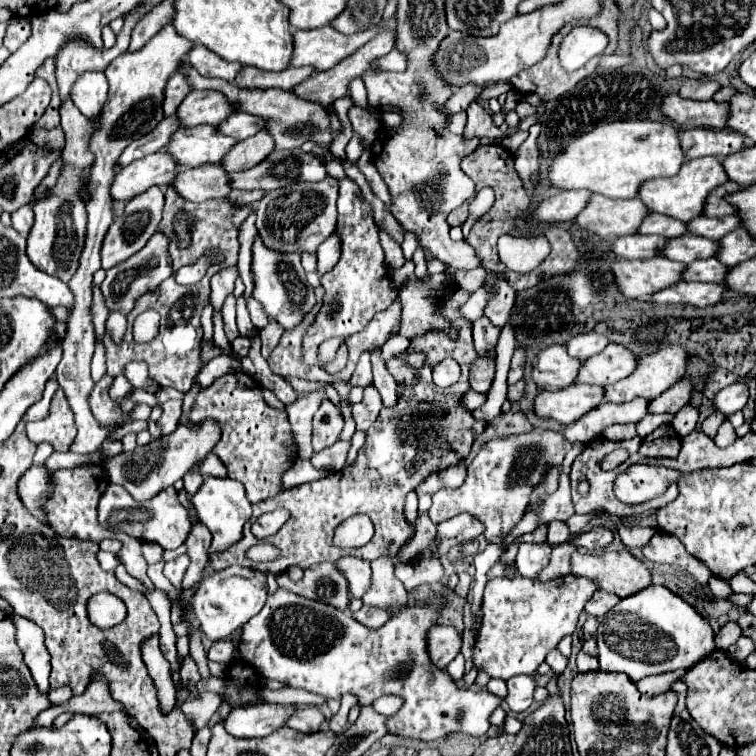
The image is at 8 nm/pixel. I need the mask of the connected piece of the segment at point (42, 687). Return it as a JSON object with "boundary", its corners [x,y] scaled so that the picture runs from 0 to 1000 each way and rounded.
{"boundary":[[[17,813],[22,829],[22,853],[30,861],[33,880],[38,882],[52,917],[65,917],[65,861],[57,853],[57,835],[38,819]]]}

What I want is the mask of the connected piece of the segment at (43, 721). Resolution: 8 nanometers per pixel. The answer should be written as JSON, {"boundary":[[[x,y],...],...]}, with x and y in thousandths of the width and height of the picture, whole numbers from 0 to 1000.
{"boundary":[[[65,935],[65,938],[54,940],[54,943],[46,948],[44,962],[67,962],[67,959],[70,959],[70,951],[73,951],[75,946],[81,946],[81,943],[83,943],[81,935]]]}

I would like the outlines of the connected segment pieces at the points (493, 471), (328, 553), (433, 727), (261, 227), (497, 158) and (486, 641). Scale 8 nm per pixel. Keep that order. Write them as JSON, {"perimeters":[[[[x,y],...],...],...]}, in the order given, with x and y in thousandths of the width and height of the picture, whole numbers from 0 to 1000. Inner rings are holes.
{"perimeters":[[[[705,570],[676,578],[649,581],[623,610],[618,634],[604,647],[581,647],[573,655],[567,684],[573,692],[591,689],[612,676],[626,679],[642,692],[642,708],[647,716],[660,718],[663,710],[694,681],[702,647],[716,636],[721,612],[739,615],[747,604],[747,575],[739,570]]],[[[597,380],[597,388],[581,398],[578,411],[594,422],[594,427],[604,427],[604,448],[594,448],[589,438],[565,438],[562,443],[552,443],[552,448],[544,448],[544,456],[538,464],[520,470],[515,478],[530,478],[536,480],[536,470],[546,464],[560,464],[562,475],[562,491],[554,493],[554,504],[546,509],[541,507],[533,517],[536,533],[544,546],[528,544],[528,538],[507,538],[499,557],[485,567],[485,581],[483,589],[475,594],[475,602],[470,612],[459,615],[456,623],[440,626],[435,631],[419,634],[414,639],[401,639],[396,644],[388,644],[382,649],[374,649],[356,660],[364,671],[374,671],[385,679],[382,689],[366,702],[366,726],[369,737],[356,745],[335,745],[327,739],[327,729],[335,721],[343,721],[343,713],[332,705],[332,689],[324,692],[321,697],[321,713],[303,724],[300,729],[290,731],[279,742],[282,755],[298,753],[298,747],[316,745],[321,750],[335,750],[343,755],[361,755],[361,758],[374,758],[385,747],[396,747],[398,753],[411,750],[414,745],[425,742],[446,742],[454,734],[472,734],[478,739],[499,739],[499,737],[522,737],[525,729],[530,726],[536,716],[549,705],[546,694],[536,687],[533,671],[536,671],[536,657],[541,649],[546,649],[554,639],[560,639],[567,628],[581,626],[586,620],[594,620],[597,615],[604,615],[610,607],[615,607],[626,591],[631,567],[642,567],[644,560],[634,557],[626,552],[626,546],[612,538],[612,522],[623,515],[620,512],[620,488],[626,478],[631,475],[631,467],[626,462],[626,427],[620,422],[610,422],[610,403],[618,401],[623,393],[620,385],[612,385],[607,380]],[[599,472],[610,480],[612,496],[607,501],[607,509],[583,515],[573,509],[570,504],[570,488],[578,483],[583,475]],[[470,679],[483,679],[491,684],[496,694],[496,708],[488,716],[488,721],[475,724],[475,726],[448,726],[440,721],[440,702],[443,697],[470,681]]],[[[366,779],[366,784],[356,787],[345,811],[340,811],[335,819],[329,819],[321,827],[319,869],[327,877],[335,877],[335,882],[340,882],[340,888],[345,888],[348,896],[372,901],[382,909],[406,911],[417,919],[427,919],[430,925],[451,925],[451,919],[464,917],[472,922],[472,930],[480,935],[507,919],[530,922],[533,925],[530,938],[522,946],[512,948],[509,954],[512,967],[517,972],[562,980],[562,983],[570,983],[575,978],[583,978],[594,970],[607,970],[607,967],[615,972],[636,975],[644,970],[647,946],[660,933],[663,925],[639,911],[634,914],[607,911],[599,896],[589,885],[573,882],[567,872],[565,837],[567,837],[567,829],[578,827],[589,800],[591,800],[591,790],[583,784],[575,784],[565,795],[536,800],[533,806],[520,811],[517,819],[507,829],[488,832],[472,824],[462,808],[448,808],[446,803],[435,803],[433,798],[388,787],[380,779]],[[607,940],[612,940],[610,956],[602,954],[602,946]]],[[[433,234],[425,242],[388,242],[356,253],[337,279],[340,308],[351,327],[377,335],[419,335],[419,327],[443,306],[446,298],[446,253],[448,242],[440,234]]],[[[636,192],[631,194],[631,200],[626,200],[626,205],[615,208],[610,213],[610,224],[618,234],[623,234],[631,245],[631,253],[639,247],[649,247],[655,253],[655,269],[649,274],[647,290],[634,290],[623,308],[615,313],[615,319],[631,332],[631,340],[636,343],[636,351],[652,358],[665,358],[668,351],[660,345],[657,337],[657,316],[665,308],[687,308],[692,306],[687,292],[697,284],[700,271],[702,271],[702,261],[700,255],[692,250],[692,242],[687,237],[687,231],[679,224],[679,205],[671,197],[663,197],[663,192]]],[[[747,761],[724,771],[705,769],[697,763],[660,763],[649,766],[639,784],[639,827],[631,840],[631,853],[626,861],[628,882],[636,882],[647,896],[673,898],[679,893],[708,893],[710,882],[721,874],[724,864],[737,856],[737,851],[761,835],[763,819],[774,803],[774,798],[787,784],[790,774],[774,763]]]]}

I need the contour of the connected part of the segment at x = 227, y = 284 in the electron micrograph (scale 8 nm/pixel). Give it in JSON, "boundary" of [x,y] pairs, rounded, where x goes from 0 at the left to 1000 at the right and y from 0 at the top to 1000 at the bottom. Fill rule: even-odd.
{"boundary":[[[300,353],[282,364],[279,369],[279,403],[282,411],[292,411],[295,398],[308,388],[308,374],[313,369],[313,353]]]}

